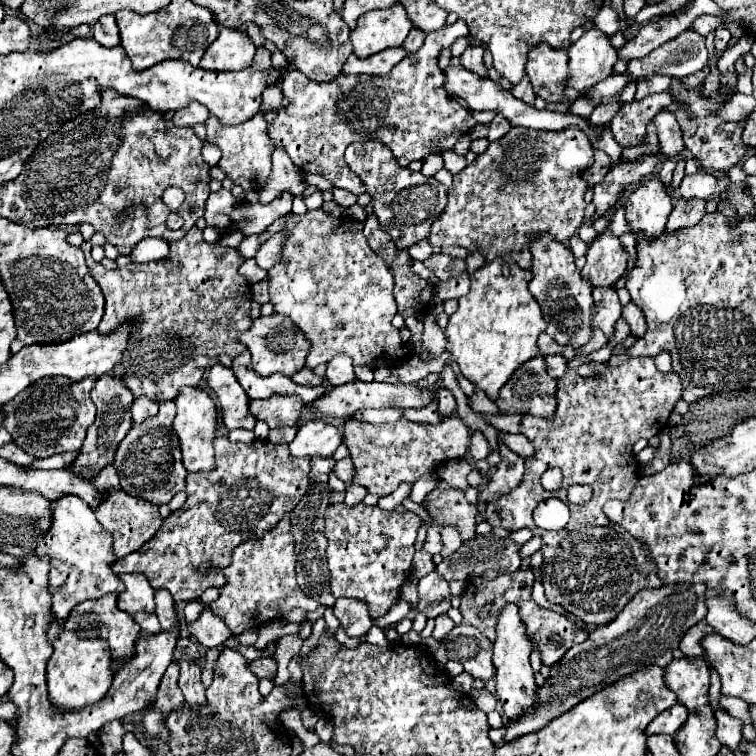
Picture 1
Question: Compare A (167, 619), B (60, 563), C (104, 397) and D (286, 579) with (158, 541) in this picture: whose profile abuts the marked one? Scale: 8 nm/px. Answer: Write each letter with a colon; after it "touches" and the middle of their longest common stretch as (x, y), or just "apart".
A: touches (168, 591)
B: touches (111, 568)
C: apart
D: touches (242, 542)

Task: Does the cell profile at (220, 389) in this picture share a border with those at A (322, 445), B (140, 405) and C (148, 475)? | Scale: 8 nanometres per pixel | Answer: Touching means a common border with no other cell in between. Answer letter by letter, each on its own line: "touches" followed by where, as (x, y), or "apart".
A: apart
B: apart
C: apart

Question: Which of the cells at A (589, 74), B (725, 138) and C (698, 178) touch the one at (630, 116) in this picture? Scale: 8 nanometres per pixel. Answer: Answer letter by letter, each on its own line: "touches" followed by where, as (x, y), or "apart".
A: apart
B: touches (673, 94)
C: apart

